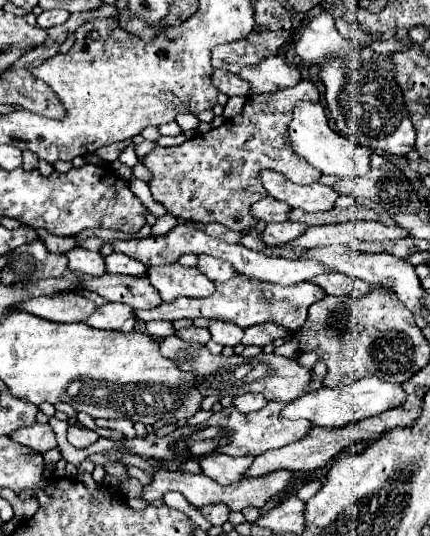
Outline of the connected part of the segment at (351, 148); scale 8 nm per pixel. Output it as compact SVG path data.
M300 101L294 107L294 119L288 125L288 137L294 153L304 157L310 165L314 165L318 171L326 175L336 175L336 177L362 177L370 171L370 149L338 135L328 127L328 119L324 113L324 107L316 101Z

